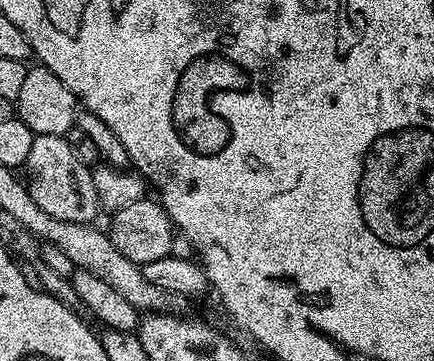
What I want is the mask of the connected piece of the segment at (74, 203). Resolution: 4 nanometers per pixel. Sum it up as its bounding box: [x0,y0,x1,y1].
[27,134,99,223]

